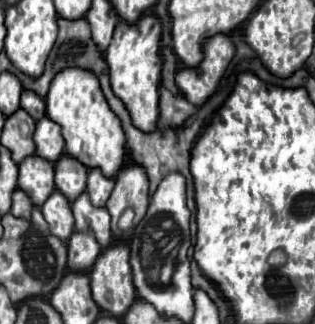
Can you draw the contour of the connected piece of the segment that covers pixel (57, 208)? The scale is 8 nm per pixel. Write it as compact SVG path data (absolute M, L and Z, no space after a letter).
M53 192L49 196L49 200L43 204L41 214L49 224L49 232L53 236L61 238L63 242L67 242L69 236L73 234L73 228L75 228L73 214L71 214L71 204L67 202L67 198L61 192Z

